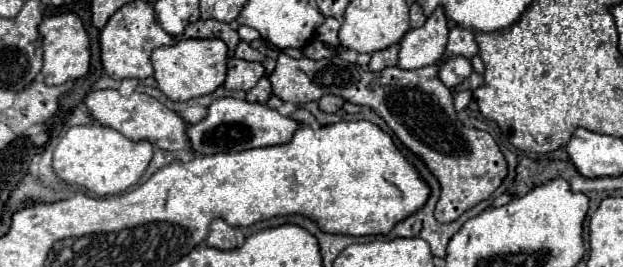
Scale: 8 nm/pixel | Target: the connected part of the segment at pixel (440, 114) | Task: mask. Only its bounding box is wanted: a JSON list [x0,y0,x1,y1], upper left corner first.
[269,53,507,223]

